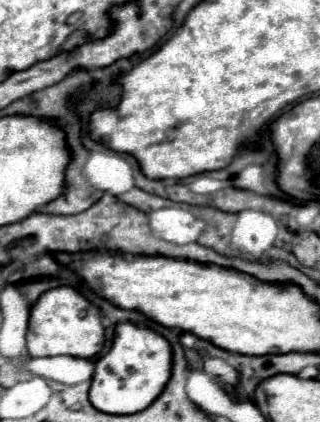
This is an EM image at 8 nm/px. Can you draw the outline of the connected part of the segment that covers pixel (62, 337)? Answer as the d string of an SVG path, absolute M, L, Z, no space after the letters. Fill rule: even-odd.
M69 286L53 288L37 298L31 306L27 352L31 356L75 356L93 358L103 346L103 324L99 310Z

